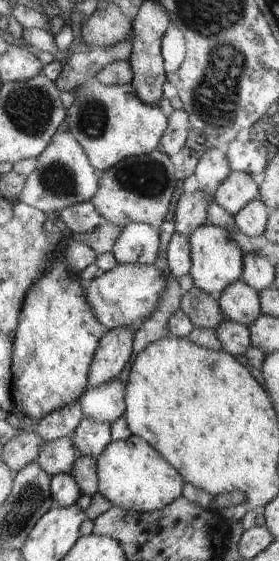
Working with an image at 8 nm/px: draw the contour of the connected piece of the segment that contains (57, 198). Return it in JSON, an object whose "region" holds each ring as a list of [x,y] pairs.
{"region":[[[70,131],[57,132],[44,152],[37,156],[36,169],[26,177],[19,200],[42,212],[60,212],[74,204],[91,201],[98,192],[96,170]]]}

